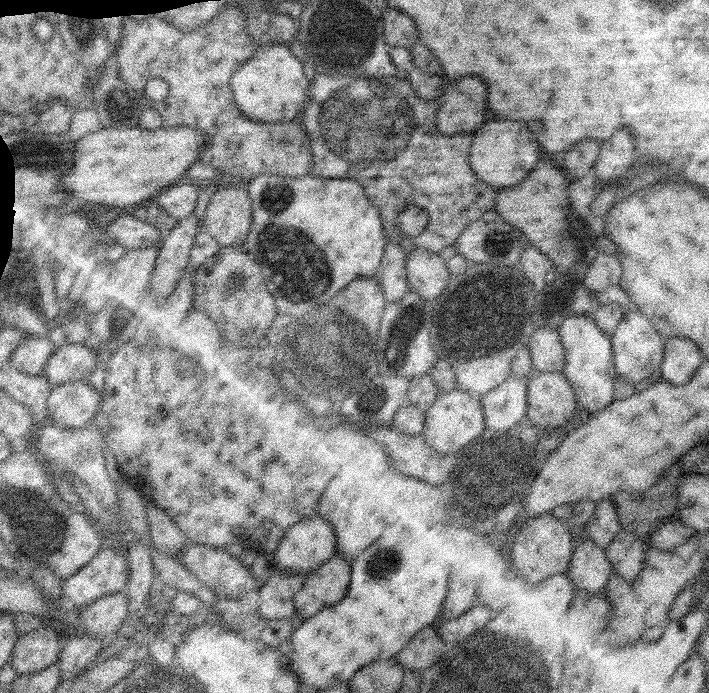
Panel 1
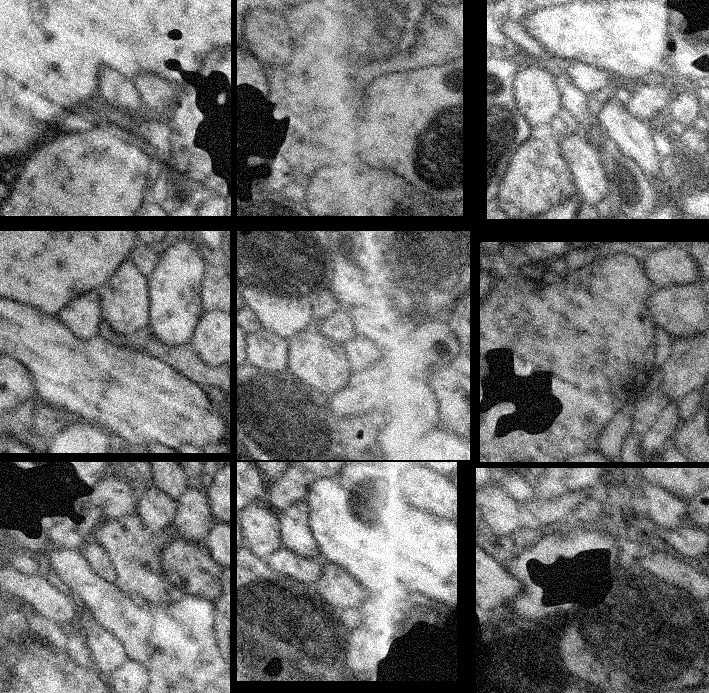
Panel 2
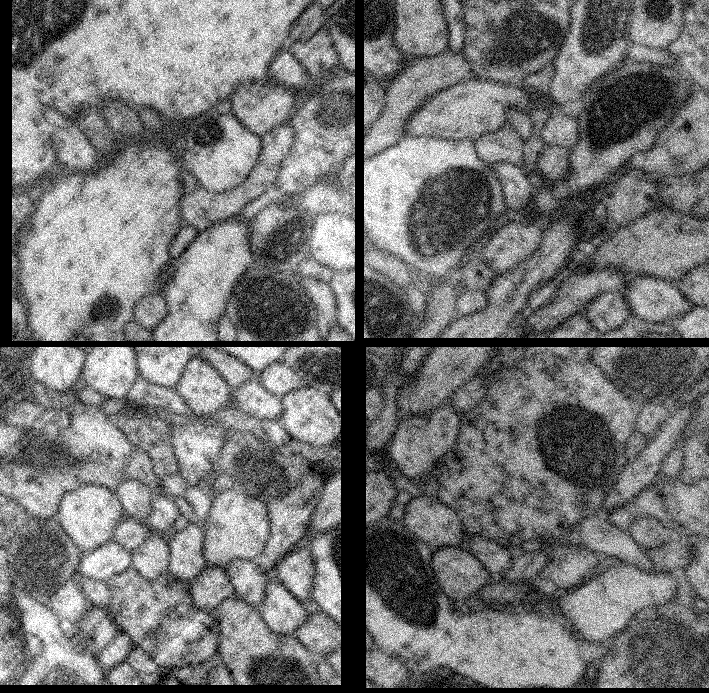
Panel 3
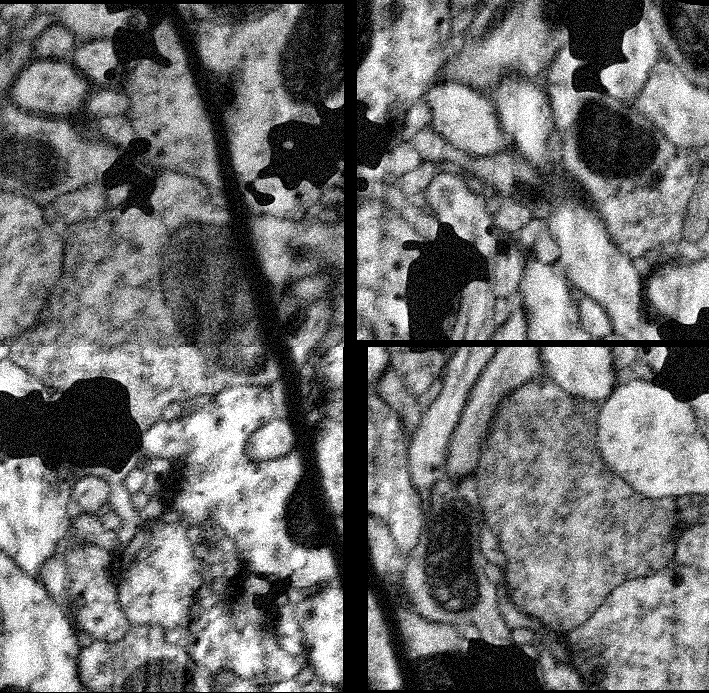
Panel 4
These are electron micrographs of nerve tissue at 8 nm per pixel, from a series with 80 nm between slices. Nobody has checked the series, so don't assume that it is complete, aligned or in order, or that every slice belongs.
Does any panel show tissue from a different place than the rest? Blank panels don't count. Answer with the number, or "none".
4

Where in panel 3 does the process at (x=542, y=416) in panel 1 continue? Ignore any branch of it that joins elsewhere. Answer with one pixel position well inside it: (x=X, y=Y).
(x=204, y=390)

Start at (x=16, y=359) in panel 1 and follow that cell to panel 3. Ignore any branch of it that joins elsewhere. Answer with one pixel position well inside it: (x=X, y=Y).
(x=654, y=299)

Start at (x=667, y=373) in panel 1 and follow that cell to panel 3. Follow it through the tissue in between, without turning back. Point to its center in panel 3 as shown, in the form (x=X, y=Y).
(x=56, y=364)

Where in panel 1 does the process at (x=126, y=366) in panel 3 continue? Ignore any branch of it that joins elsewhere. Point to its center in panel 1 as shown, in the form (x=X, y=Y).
(x=637, y=347)

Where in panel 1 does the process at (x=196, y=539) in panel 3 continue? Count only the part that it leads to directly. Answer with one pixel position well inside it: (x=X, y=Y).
(x=588, y=568)

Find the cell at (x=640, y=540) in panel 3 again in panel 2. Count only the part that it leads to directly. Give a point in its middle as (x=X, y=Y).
(x=666, y=510)

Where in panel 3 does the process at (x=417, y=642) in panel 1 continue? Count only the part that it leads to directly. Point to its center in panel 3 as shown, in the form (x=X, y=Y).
(x=319, y=633)

